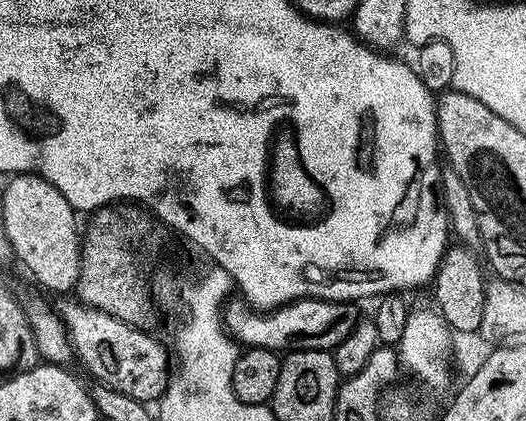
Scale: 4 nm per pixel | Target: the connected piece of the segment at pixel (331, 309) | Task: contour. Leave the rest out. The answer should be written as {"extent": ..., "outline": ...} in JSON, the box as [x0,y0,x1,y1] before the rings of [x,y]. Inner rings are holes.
{"extent":[221,298,355,351],"outline":[[[228,298],[221,311],[221,322],[228,335],[244,348],[264,347],[270,351],[331,351],[355,328],[355,307],[328,299],[297,299],[264,313],[242,298]],[[228,302],[228,303],[227,303]]]}

